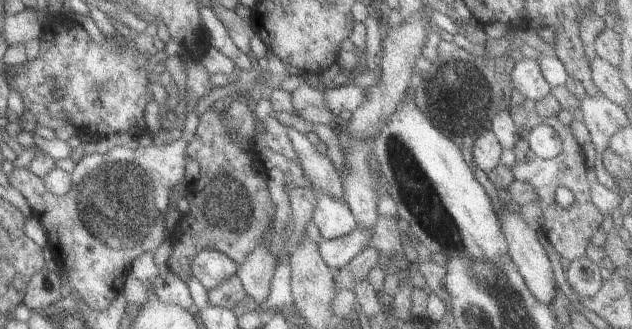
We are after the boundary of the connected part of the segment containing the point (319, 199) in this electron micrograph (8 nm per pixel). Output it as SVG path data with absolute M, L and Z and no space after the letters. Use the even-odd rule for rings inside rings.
M311 188L315 194L315 208L310 222L319 229L320 239L330 240L349 234L356 223L353 214L343 200L327 196L319 188Z

